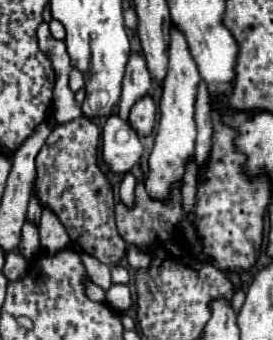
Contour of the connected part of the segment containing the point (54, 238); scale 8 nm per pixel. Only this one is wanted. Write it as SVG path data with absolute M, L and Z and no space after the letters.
M43 207L43 213L41 213L39 235L41 235L41 247L49 255L53 255L53 251L59 251L61 247L69 245L69 235L67 235L65 227L57 219L57 215L47 207Z

